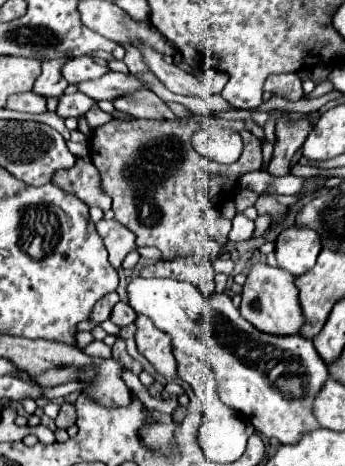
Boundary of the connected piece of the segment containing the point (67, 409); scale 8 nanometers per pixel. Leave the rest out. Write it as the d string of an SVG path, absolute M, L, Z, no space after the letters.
M63 403L63 405L61 405L61 413L59 413L59 417L55 419L55 425L57 425L59 429L67 429L67 427L71 427L71 425L75 423L75 419L77 419L77 413L75 413L73 403Z

